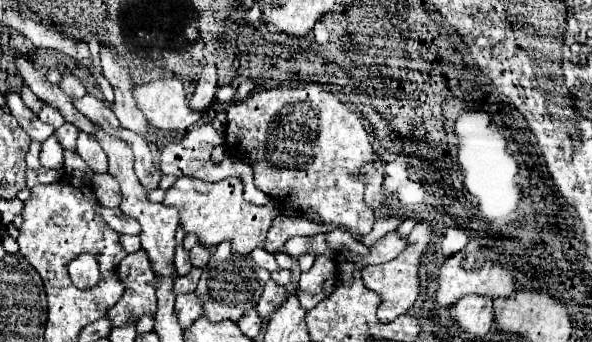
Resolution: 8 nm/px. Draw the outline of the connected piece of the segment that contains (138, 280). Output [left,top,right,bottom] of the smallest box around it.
[107,250,155,326]

